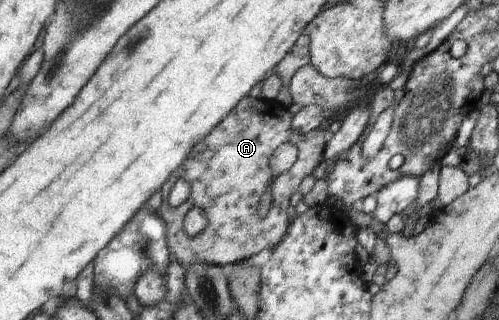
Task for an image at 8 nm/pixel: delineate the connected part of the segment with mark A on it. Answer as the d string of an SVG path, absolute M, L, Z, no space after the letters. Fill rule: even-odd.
M247 94L209 132L209 135L193 146L187 160L165 180L165 184L162 186L162 202L155 215L166 224L167 244L171 255L182 266L199 264L199 262L217 265L237 263L255 256L257 253L270 252L283 240L290 224L289 218L287 218L287 208L289 208L291 196L299 190L299 184L303 182L303 178L312 174L313 170L322 161L323 151L326 147L326 142L323 139L325 126L314 128L307 134L297 134L297 132L291 130L292 117L293 115L289 113L288 107L281 105L276 100L267 101L261 97L255 98ZM283 142L290 142L295 145L298 150L297 160L288 171L272 176L269 168L269 158L275 152L275 148L279 148ZM179 178L183 178L191 186L191 192L185 202L177 208L173 208L169 205L168 196ZM267 190L271 190L272 203L265 218L260 218L257 204L260 204L261 197ZM191 208L201 208L205 214L208 214L209 219L207 228L194 237L187 236L187 232L185 232L185 215Z

